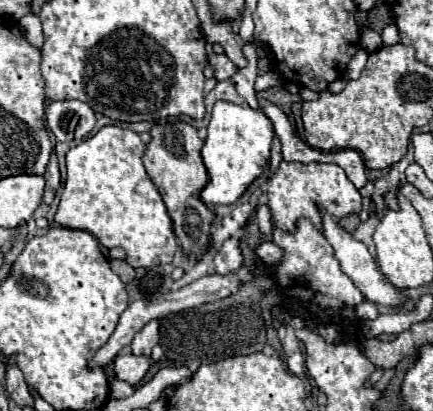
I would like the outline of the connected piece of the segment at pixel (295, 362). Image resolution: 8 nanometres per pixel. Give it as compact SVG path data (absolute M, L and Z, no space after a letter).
M293 353L289 359L287 359L287 367L293 375L303 375L305 371L305 357L301 353Z

